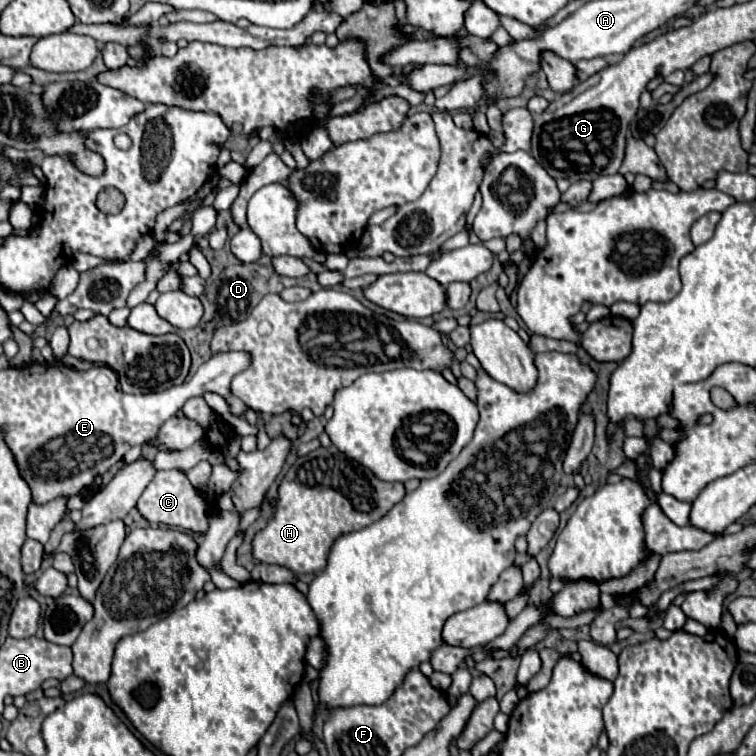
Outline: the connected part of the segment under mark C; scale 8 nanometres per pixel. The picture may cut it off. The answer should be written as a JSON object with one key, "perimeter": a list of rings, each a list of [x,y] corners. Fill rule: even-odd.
{"perimeter":[[[169,469],[169,471],[157,471],[149,487],[143,491],[143,495],[137,501],[139,515],[149,523],[163,523],[169,527],[179,527],[187,533],[207,533],[209,529],[209,517],[215,509],[213,501],[205,501],[203,495],[191,485],[187,475],[181,469]]]}

